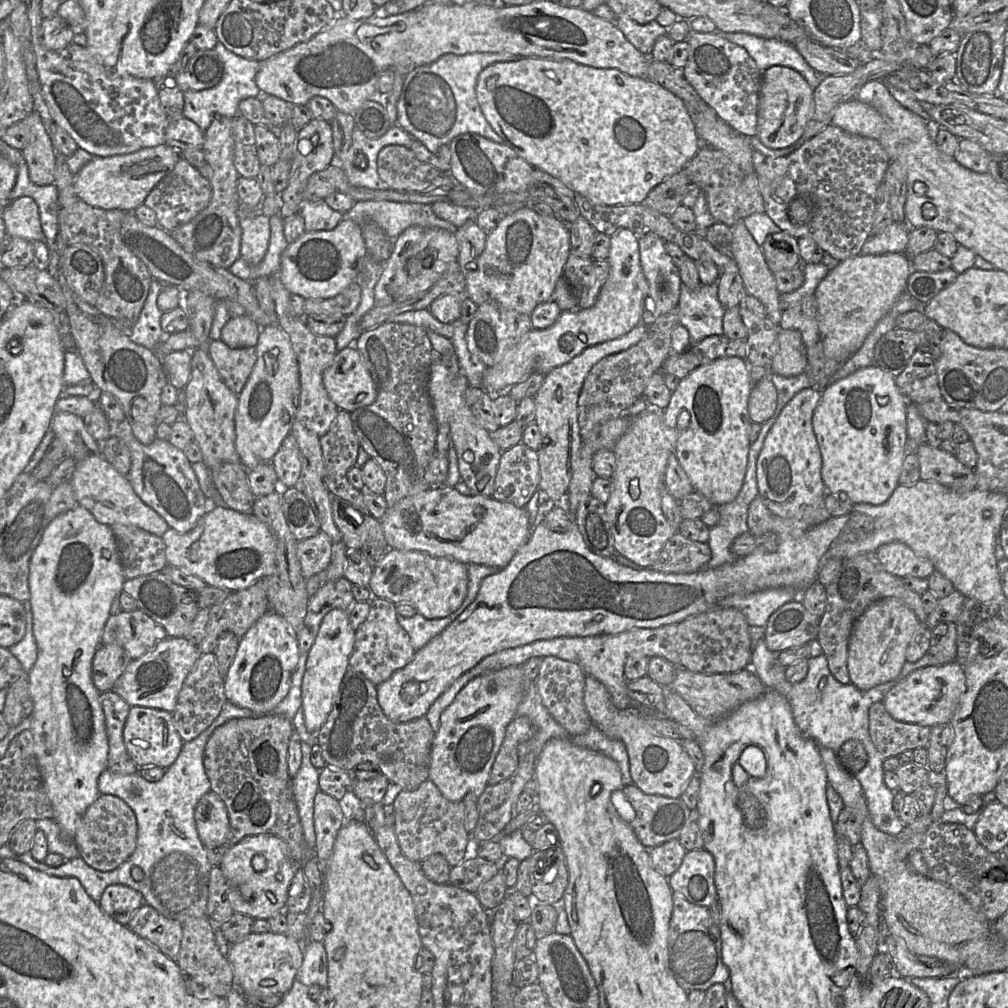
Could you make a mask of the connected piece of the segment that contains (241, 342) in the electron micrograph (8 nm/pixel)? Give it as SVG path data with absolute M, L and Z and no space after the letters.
M247 315L231 317L221 330L220 340L230 348L256 347L260 327Z

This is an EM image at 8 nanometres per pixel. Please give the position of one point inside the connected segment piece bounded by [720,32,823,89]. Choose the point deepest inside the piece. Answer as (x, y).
(767, 52)

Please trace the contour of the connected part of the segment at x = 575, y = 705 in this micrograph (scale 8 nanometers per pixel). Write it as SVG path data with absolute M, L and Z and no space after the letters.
M545 657L542 659L536 679L536 688L543 705L571 736L583 735L592 726L583 701L586 676L577 664L555 657Z

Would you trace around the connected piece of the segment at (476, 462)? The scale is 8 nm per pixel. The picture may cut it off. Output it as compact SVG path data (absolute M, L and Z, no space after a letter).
M436 359L430 366L428 392L437 424L450 426L451 445L456 450L461 480L473 491L474 495L491 497L495 489L496 475L502 451L494 443L490 433L483 428L465 400L465 390L469 384L463 373L451 377L448 368Z

